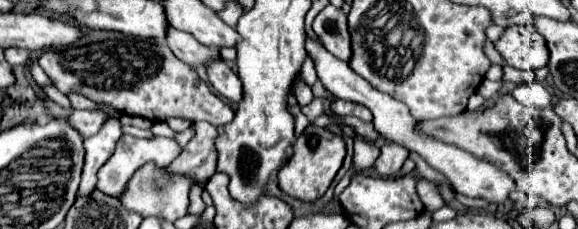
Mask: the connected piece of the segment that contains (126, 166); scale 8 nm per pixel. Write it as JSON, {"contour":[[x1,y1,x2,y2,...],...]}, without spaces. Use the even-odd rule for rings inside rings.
{"contour":[[122,135,114,155,98,171,98,189,106,195,116,197,116,193,124,189,124,181,128,181,128,177,132,177,132,173,140,165,148,161,156,161,156,165,170,165,180,155,180,151,182,147,174,139,136,139,130,135]]}

